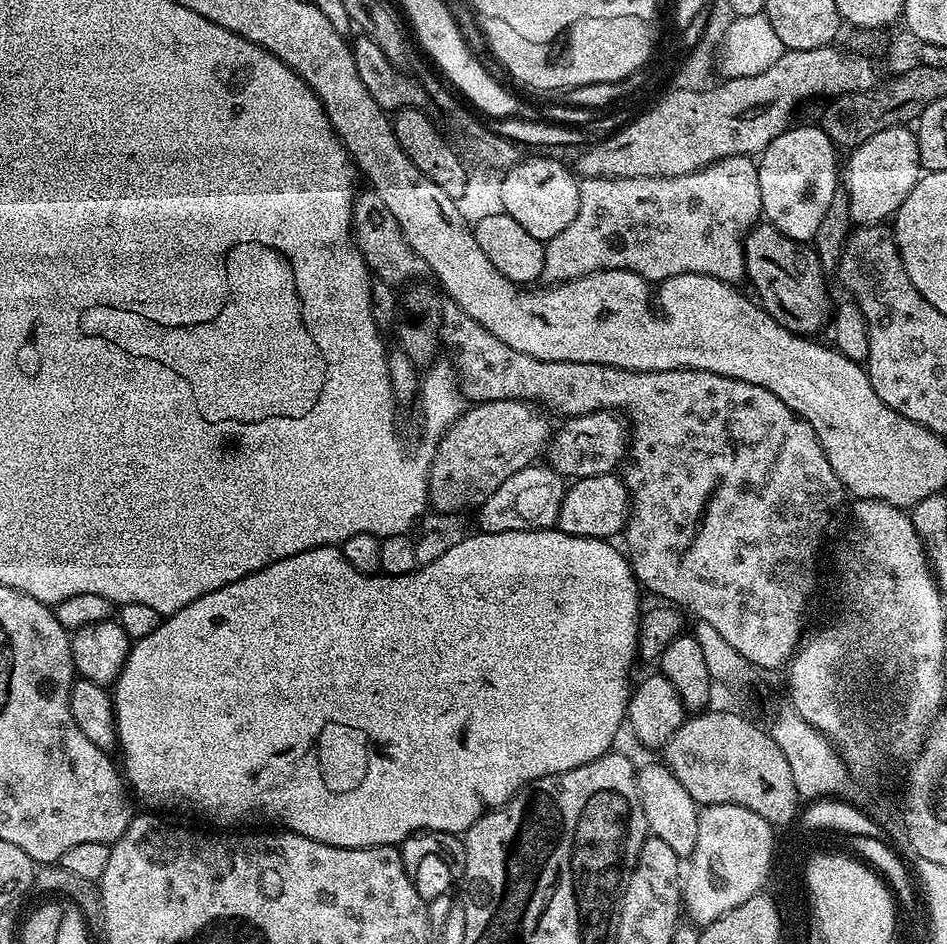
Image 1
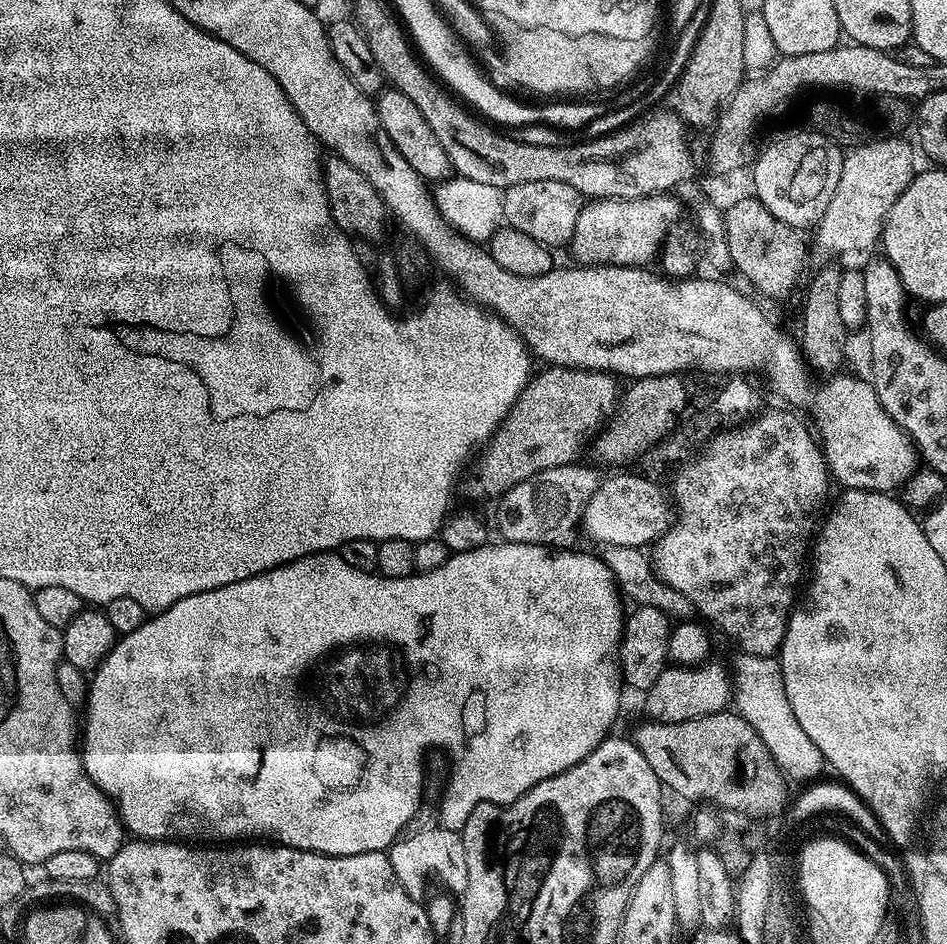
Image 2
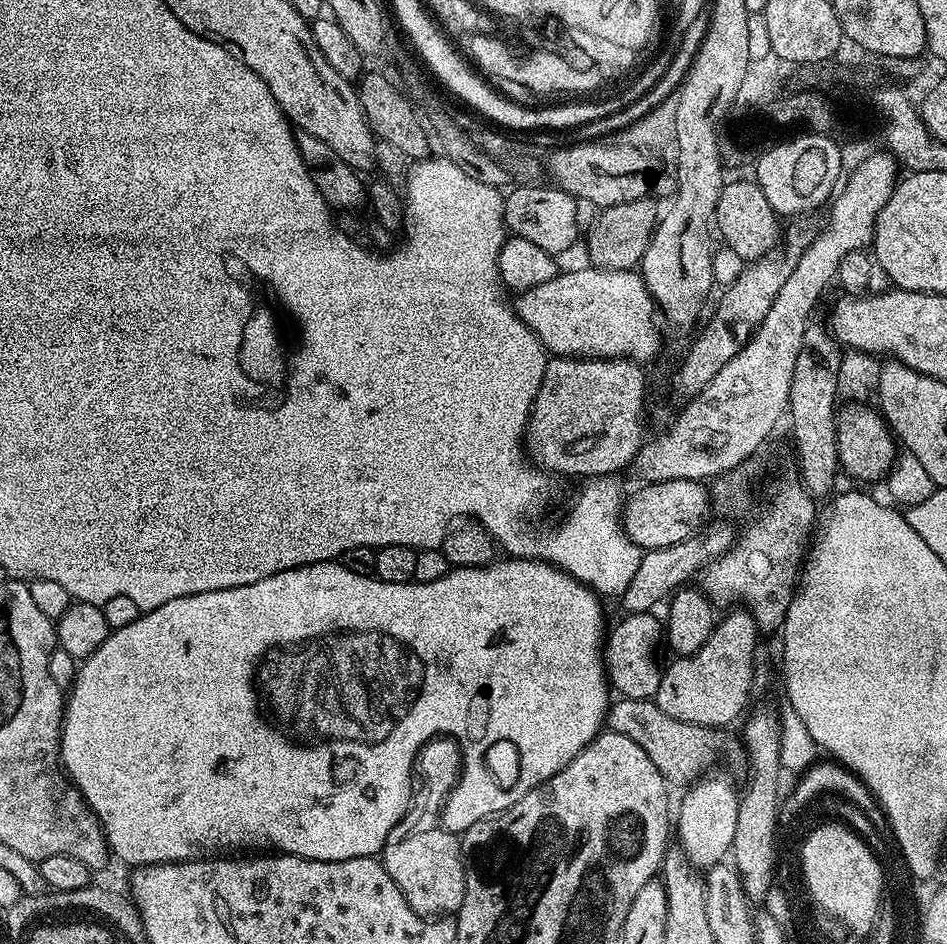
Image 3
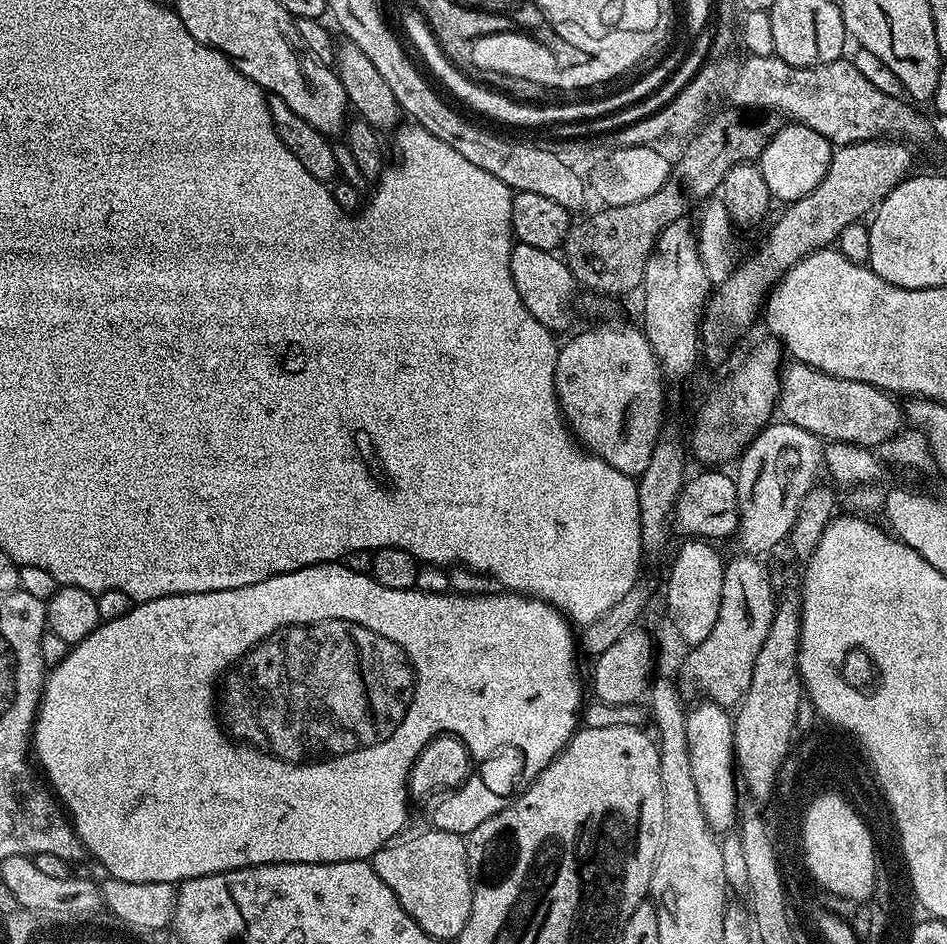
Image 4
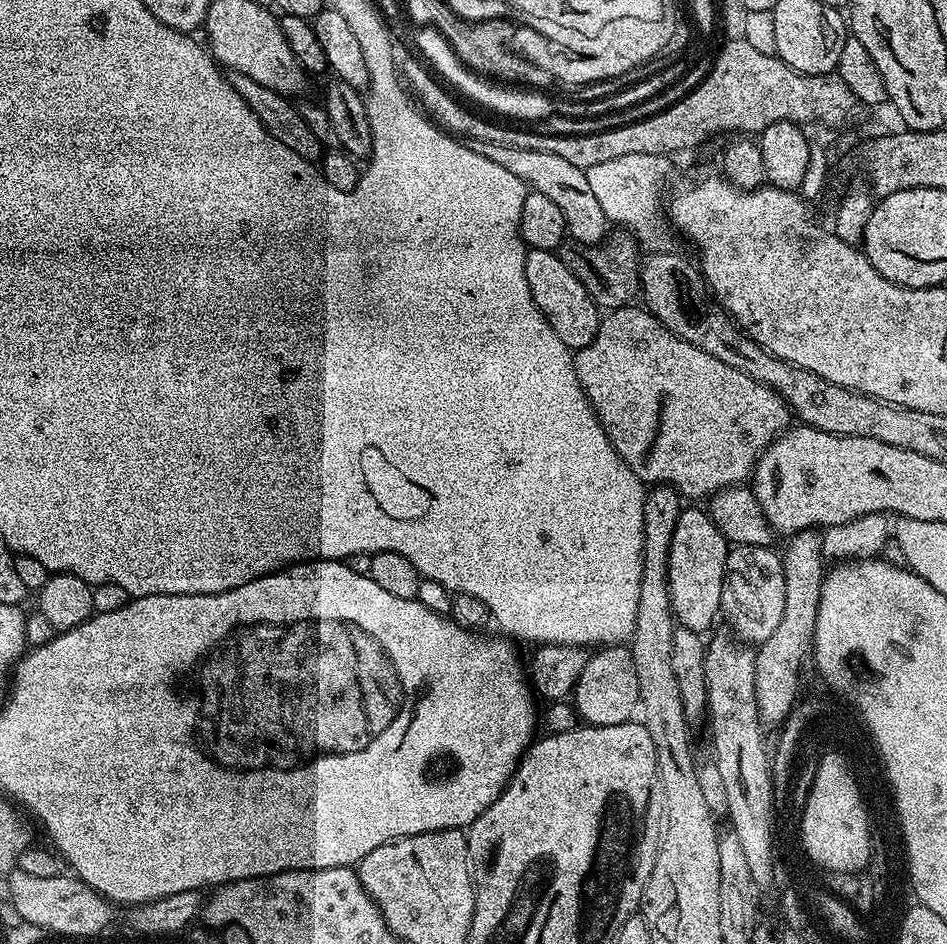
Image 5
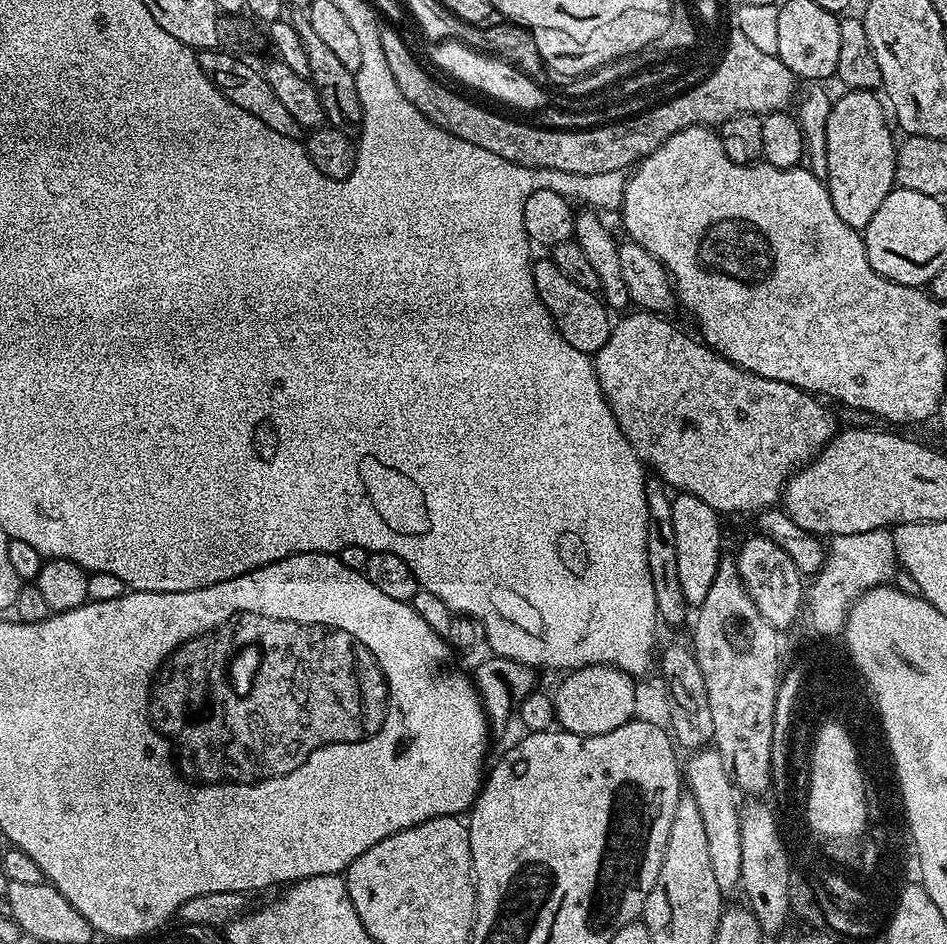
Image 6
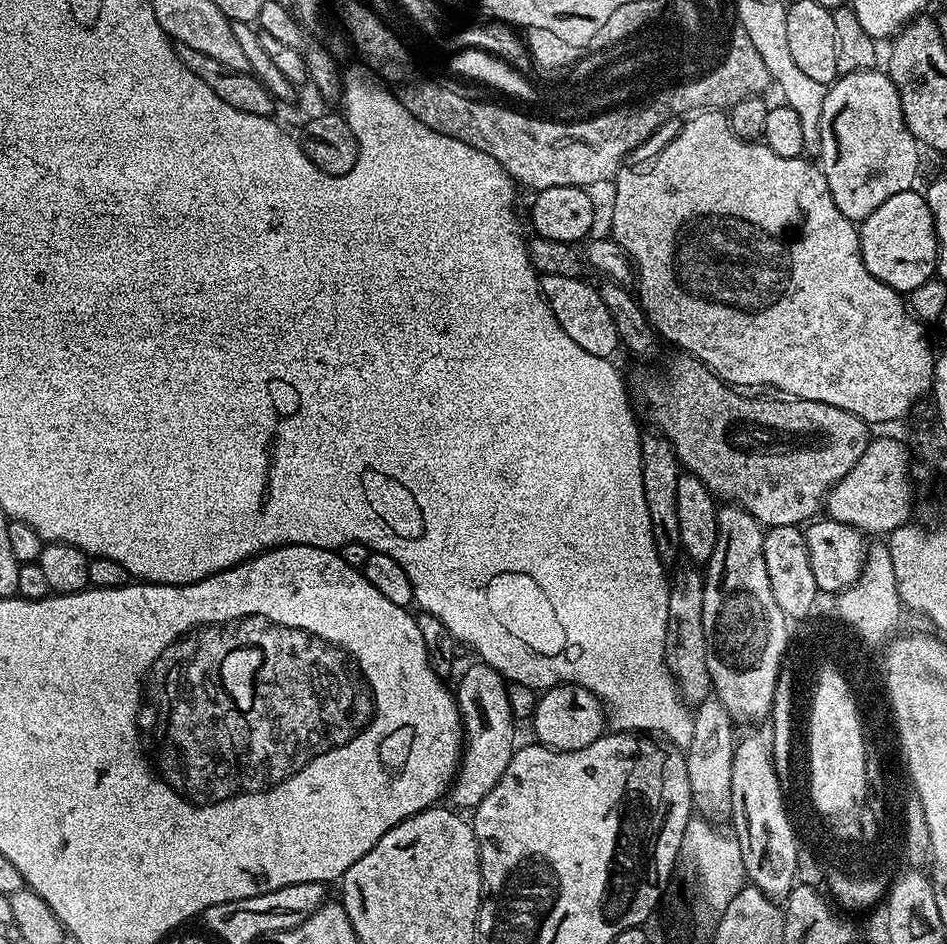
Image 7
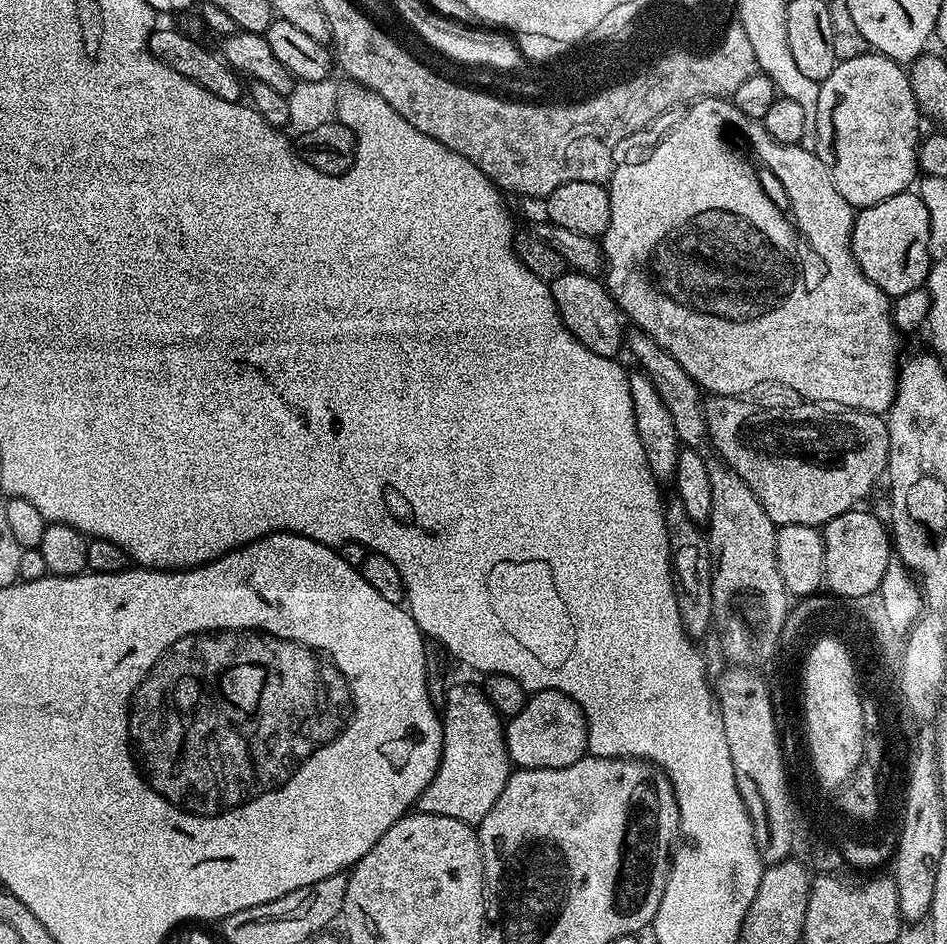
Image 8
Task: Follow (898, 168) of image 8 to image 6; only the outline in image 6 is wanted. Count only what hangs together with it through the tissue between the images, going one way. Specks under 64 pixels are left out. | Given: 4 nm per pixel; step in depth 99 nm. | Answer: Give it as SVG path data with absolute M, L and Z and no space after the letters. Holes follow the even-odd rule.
M848 90L843 94L845 96L835 97L830 118L826 118L826 183L838 218L842 218L846 226L862 230L870 218L878 214L878 206L882 206L892 189L897 187L898 140L892 137L889 113L875 91Z

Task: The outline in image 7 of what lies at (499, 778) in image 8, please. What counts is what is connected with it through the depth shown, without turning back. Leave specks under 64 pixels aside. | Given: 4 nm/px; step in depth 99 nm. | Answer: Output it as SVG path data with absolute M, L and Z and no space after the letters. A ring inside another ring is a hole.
M475 663L461 674L460 685L455 685L454 688L456 707L460 709L462 728L466 733L466 743L462 748L456 779L452 781L450 789L450 800L451 796L453 800L451 803L460 810L465 810L464 808L475 810L482 802L482 798L486 798L486 794L490 794L490 790L494 790L494 786L498 786L498 778L502 778L502 774L506 774L506 766L510 766L512 753L518 747L518 741L516 741L516 726L518 724L512 715L508 701L509 685L500 672L491 668L489 664Z

